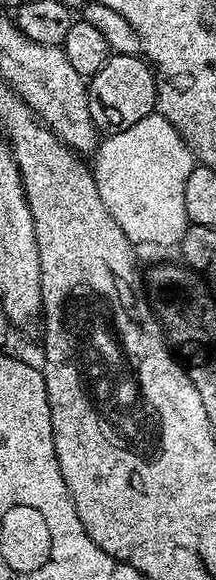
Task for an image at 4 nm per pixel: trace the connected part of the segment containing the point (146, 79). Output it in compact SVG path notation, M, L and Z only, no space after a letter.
M114 53L88 81L88 107L94 120L94 128L103 134L119 133L132 123L140 123L155 112L158 103L158 82L156 74L141 56L133 57Z

